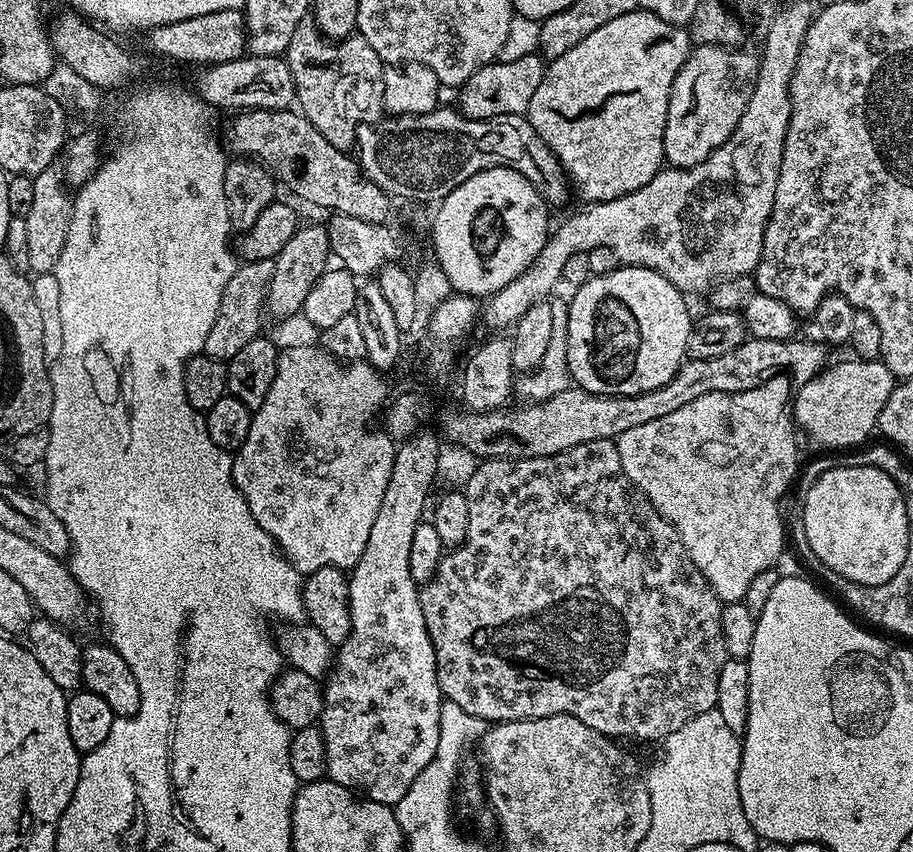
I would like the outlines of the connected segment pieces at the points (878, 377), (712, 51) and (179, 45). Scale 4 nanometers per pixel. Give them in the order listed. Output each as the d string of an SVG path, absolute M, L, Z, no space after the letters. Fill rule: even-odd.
M851 358L841 364L829 363L814 379L799 385L794 392L790 411L799 431L813 436L828 450L852 450L863 445L871 432L877 431L882 406L896 388L897 377L879 360ZM838 448L838 449L836 449Z
M696 44L686 58L670 94L664 131L664 158L671 167L693 168L734 134L746 102L756 84L758 56L752 50L737 50L722 44Z
M239 8L214 10L210 14L198 14L182 22L170 22L147 33L148 44L160 56L169 56L172 60L181 60L184 64L221 64L237 60L245 55L248 34L244 30L244 14Z

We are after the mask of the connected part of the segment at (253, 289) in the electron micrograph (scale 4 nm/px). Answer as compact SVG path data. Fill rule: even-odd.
M249 260L241 263L236 269L234 278L226 282L226 290L222 290L222 302L218 306L218 318L214 318L214 326L210 334L206 334L203 355L212 360L230 361L238 350L244 349L246 342L261 335L266 317L268 303L268 287L274 278L274 260Z

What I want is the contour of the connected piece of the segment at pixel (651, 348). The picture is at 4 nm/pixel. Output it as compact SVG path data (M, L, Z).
M621 266L610 274L593 276L586 283L579 285L568 304L568 365L575 387L585 388L599 396L633 396L642 394L646 390L658 390L658 386L666 386L670 378L680 369L686 359L686 338L690 338L690 330L694 323L693 313L688 313L688 304L685 297L662 274L649 268L630 268Z

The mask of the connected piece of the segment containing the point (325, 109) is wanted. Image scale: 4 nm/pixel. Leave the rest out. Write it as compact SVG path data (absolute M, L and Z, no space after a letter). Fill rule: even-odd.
M306 18L298 22L294 30L294 38L290 38L290 46L286 53L290 66L290 74L296 87L295 103L304 117L317 130L322 130L322 138L330 142L338 150L348 152L356 147L356 132L365 126L371 126L385 115L384 111L384 61L374 54L374 46L366 42L359 34L347 36L345 40L330 40L318 30L315 20Z

